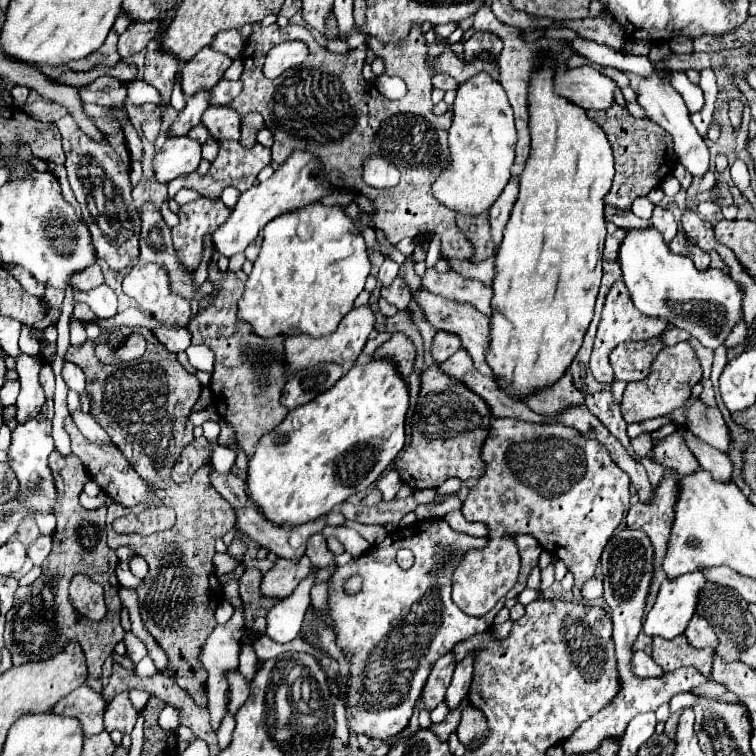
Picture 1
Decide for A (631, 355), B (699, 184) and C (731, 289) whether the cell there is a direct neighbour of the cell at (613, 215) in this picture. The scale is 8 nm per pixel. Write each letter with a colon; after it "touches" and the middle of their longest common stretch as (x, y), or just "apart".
A: apart
B: apart
C: touches (637, 228)

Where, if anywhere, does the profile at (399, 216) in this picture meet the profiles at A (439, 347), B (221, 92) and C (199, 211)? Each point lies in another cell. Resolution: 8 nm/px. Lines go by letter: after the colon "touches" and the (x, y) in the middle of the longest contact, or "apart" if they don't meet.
A: apart
B: touches (239, 92)
C: apart

